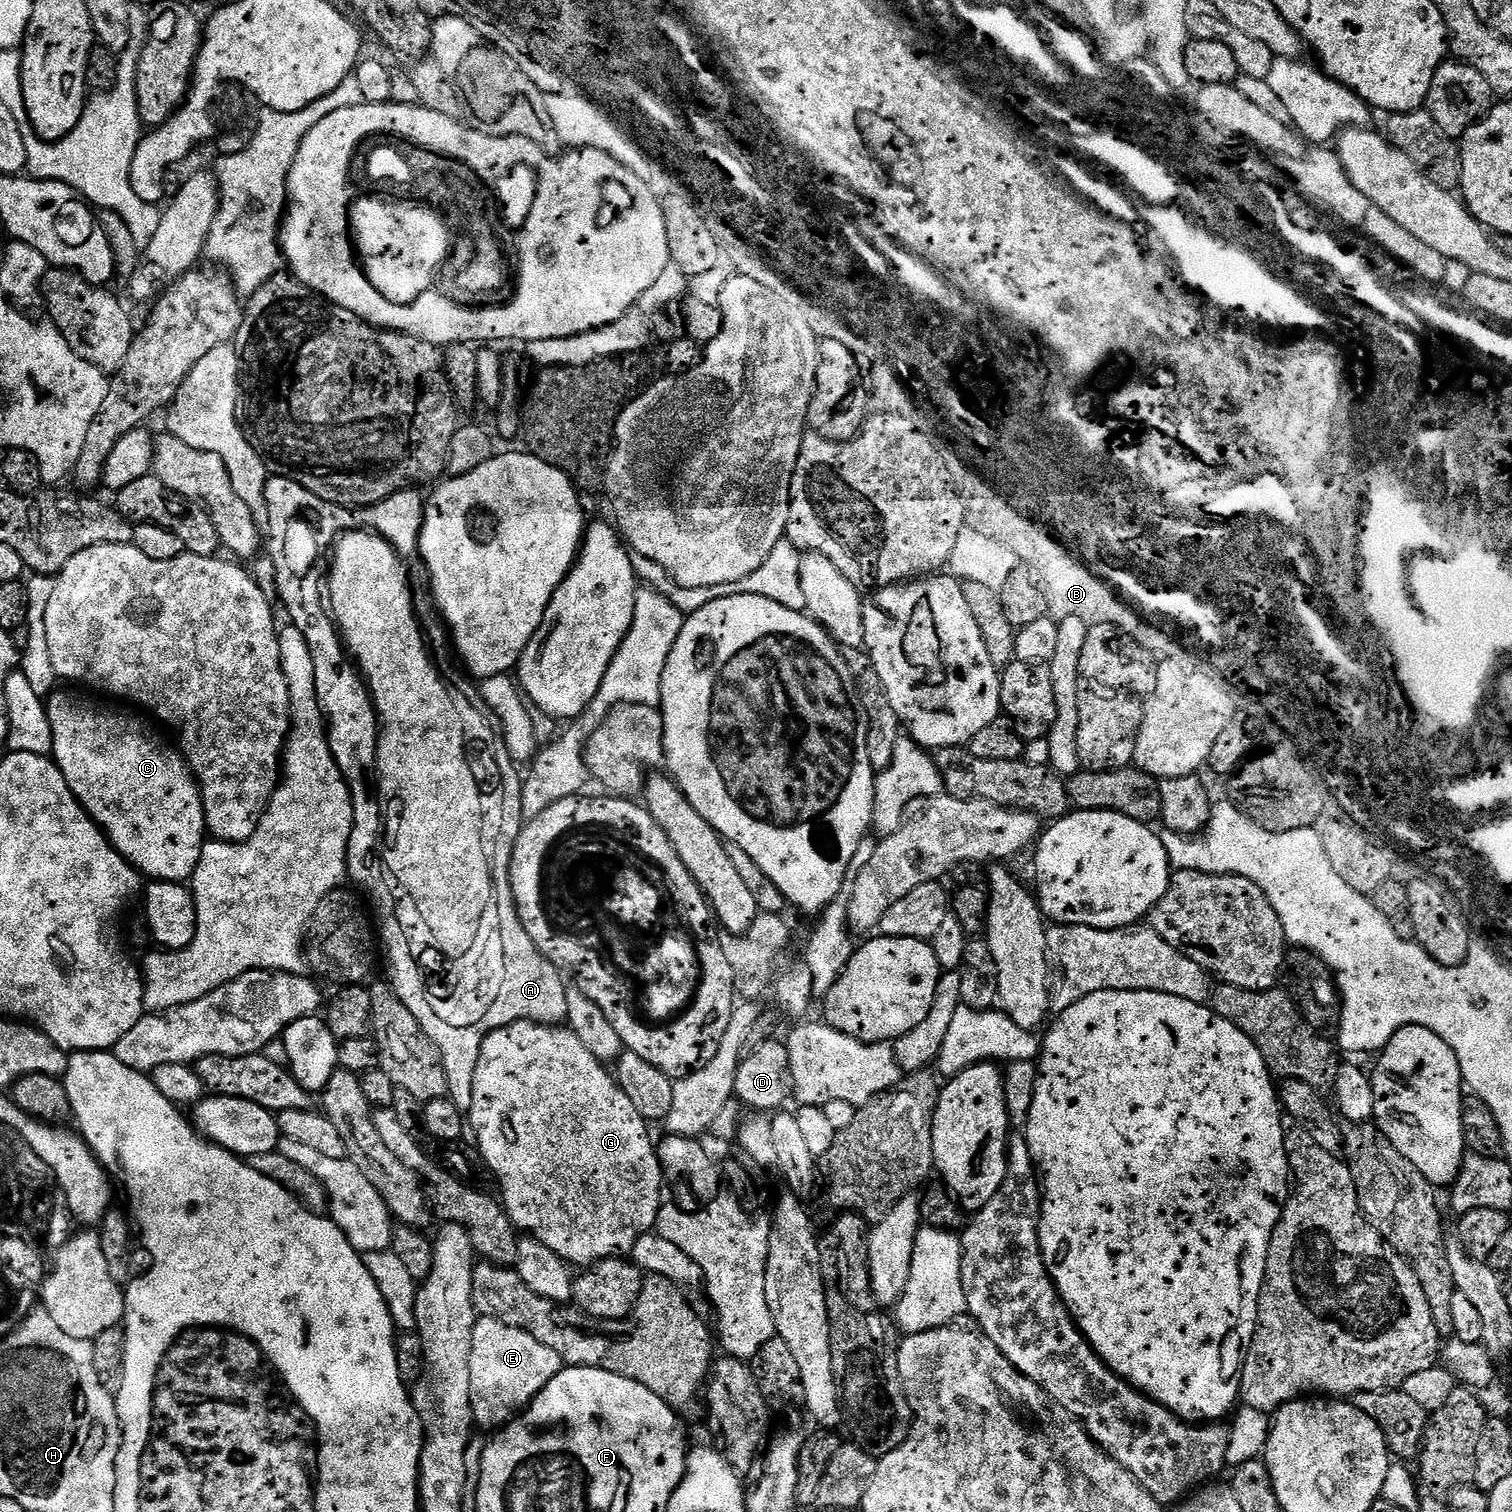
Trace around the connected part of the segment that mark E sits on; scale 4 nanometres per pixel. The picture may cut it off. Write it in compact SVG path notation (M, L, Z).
M480 1316L472 1331L472 1345L470 1346L470 1402L472 1403L472 1418L477 1425L491 1430L499 1430L524 1411L531 1404L536 1395L557 1374L560 1373L562 1361L550 1346L542 1346L538 1338L528 1332L518 1330L514 1326L506 1326L492 1316Z

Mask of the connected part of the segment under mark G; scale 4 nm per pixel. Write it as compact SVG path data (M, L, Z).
M516 1020L512 1024L492 1032L482 1042L480 1057L476 1063L476 1073L472 1076L472 1107L467 1109L466 1116L470 1121L470 1128L476 1131L475 1147L480 1149L480 1157L488 1165L488 1171L500 1183L499 1195L502 1197L505 1212L508 1213L513 1224L521 1233L535 1237L554 1254L558 1255L569 1265L591 1266L598 1260L610 1260L623 1257L631 1253L634 1242L640 1236L653 1231L656 1219L662 1207L660 1191L665 1191L664 1172L660 1169L660 1158L657 1145L652 1144L652 1136L648 1133L649 1121L634 1110L630 1098L626 1098L624 1091L616 1083L615 1075L608 1072L605 1065L567 1027L534 1024L531 1020Z

